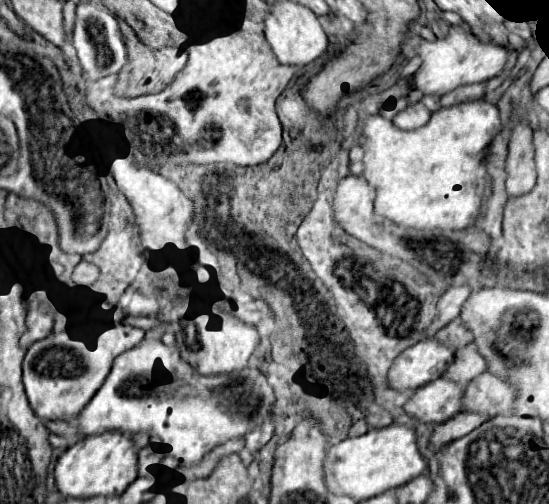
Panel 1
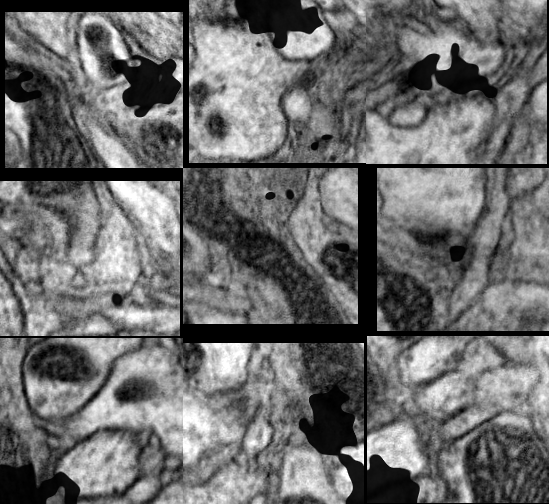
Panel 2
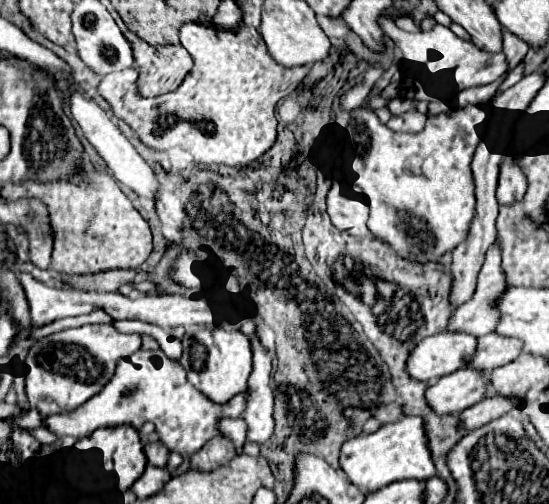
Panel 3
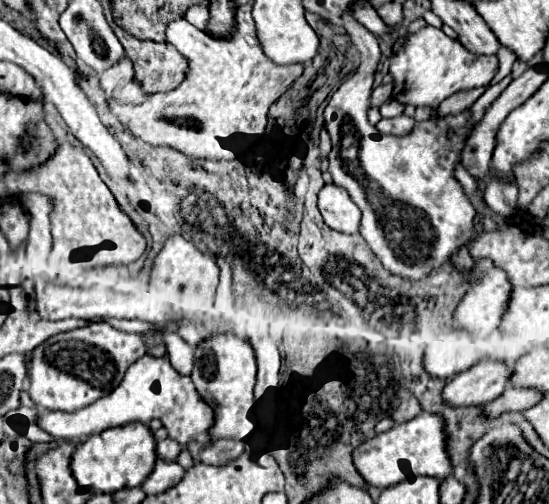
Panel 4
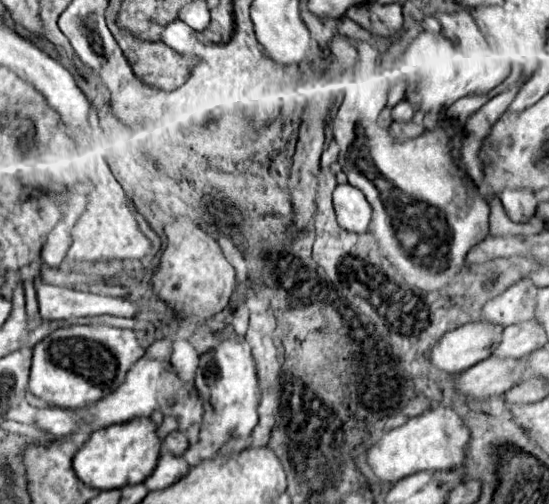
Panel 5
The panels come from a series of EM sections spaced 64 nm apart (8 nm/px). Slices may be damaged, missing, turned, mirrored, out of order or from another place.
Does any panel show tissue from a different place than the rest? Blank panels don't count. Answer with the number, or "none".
none

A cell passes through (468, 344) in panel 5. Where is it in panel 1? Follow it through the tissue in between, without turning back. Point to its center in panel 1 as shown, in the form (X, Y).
(412, 368)

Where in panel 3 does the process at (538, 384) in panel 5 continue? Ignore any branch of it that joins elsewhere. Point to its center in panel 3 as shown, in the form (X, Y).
(491, 409)

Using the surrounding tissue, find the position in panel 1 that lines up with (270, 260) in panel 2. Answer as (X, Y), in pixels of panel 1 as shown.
(279, 272)

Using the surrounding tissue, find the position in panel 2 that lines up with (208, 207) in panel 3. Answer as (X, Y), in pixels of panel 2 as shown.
(199, 195)

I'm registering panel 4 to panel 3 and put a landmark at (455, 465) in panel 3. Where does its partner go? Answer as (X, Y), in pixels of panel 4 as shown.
(462, 466)

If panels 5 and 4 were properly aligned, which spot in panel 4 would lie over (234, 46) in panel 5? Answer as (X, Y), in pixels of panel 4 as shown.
(235, 44)

